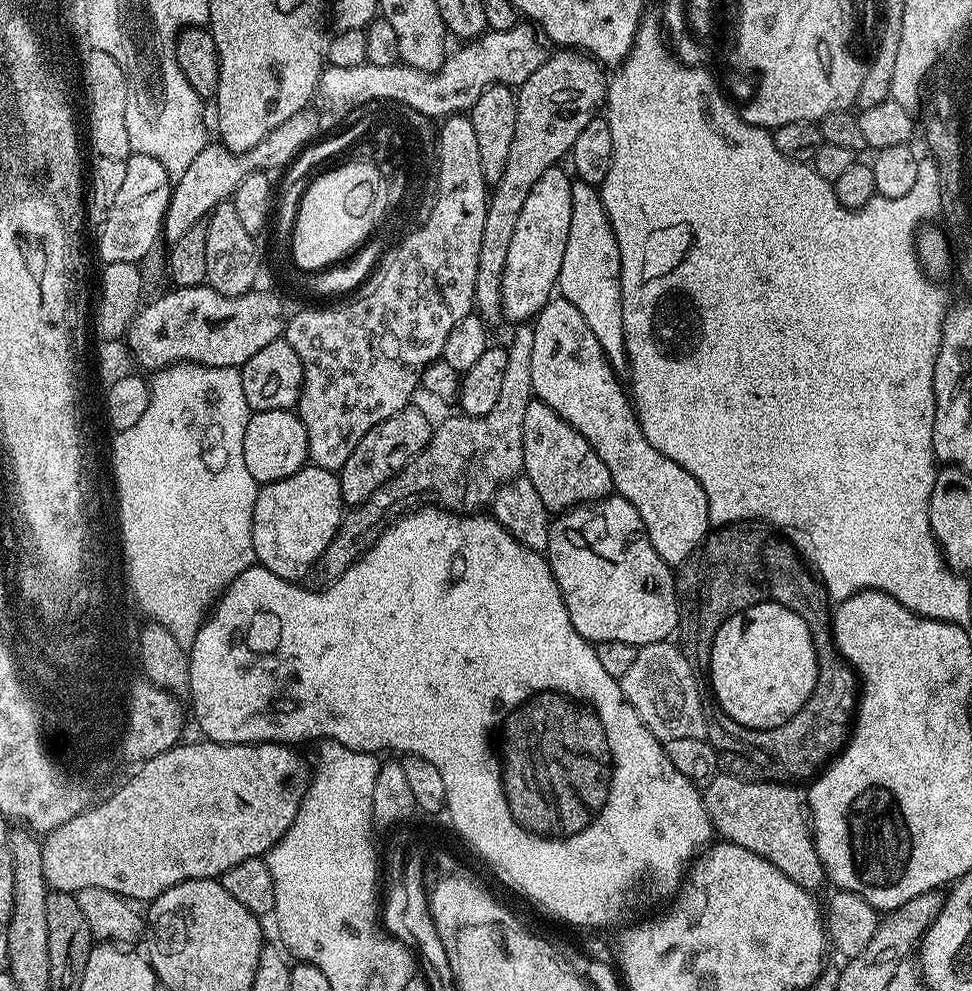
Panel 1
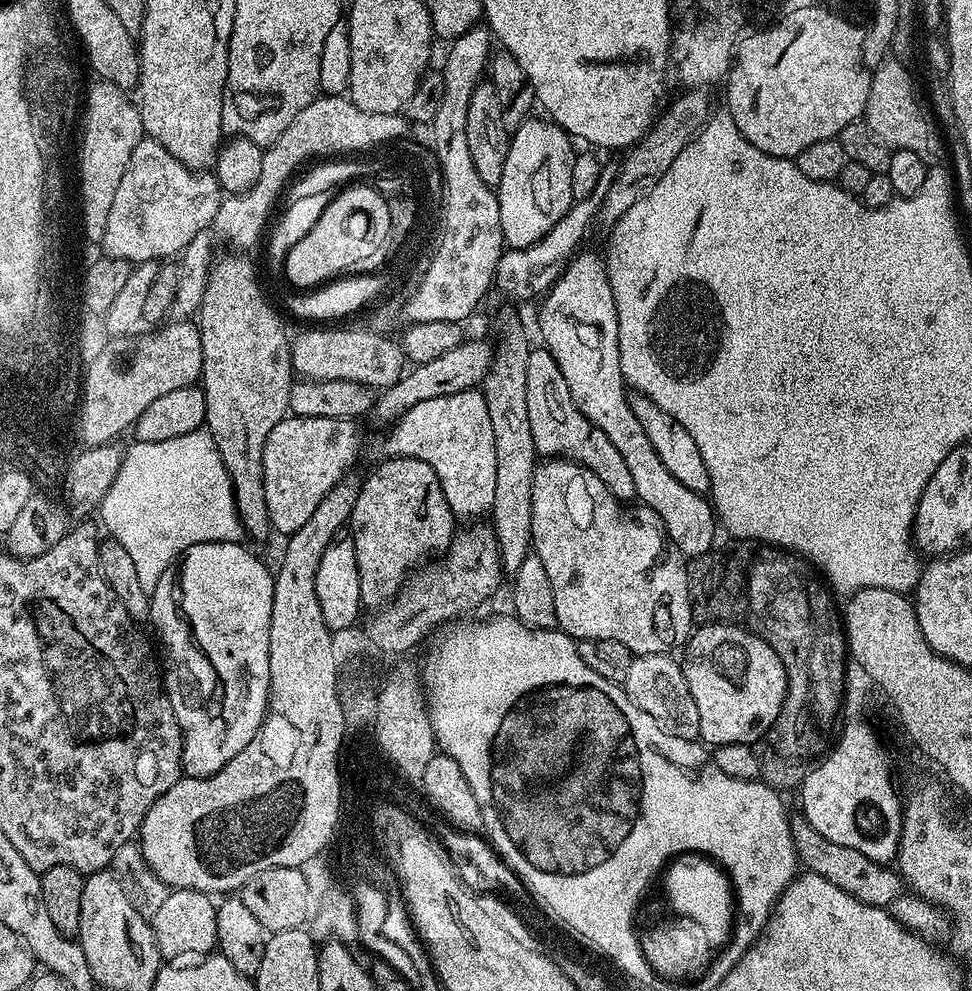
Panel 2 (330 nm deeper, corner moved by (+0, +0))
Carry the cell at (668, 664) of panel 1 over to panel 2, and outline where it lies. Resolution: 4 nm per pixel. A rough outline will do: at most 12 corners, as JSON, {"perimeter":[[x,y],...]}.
{"perimeter":[[633,655],[624,693],[663,732],[696,740],[679,659]]}

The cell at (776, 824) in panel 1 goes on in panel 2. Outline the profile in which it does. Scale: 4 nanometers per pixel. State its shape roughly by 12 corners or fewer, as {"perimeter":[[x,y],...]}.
{"perimeter":[[790,823],[796,859],[858,902],[887,909],[899,871]]}

